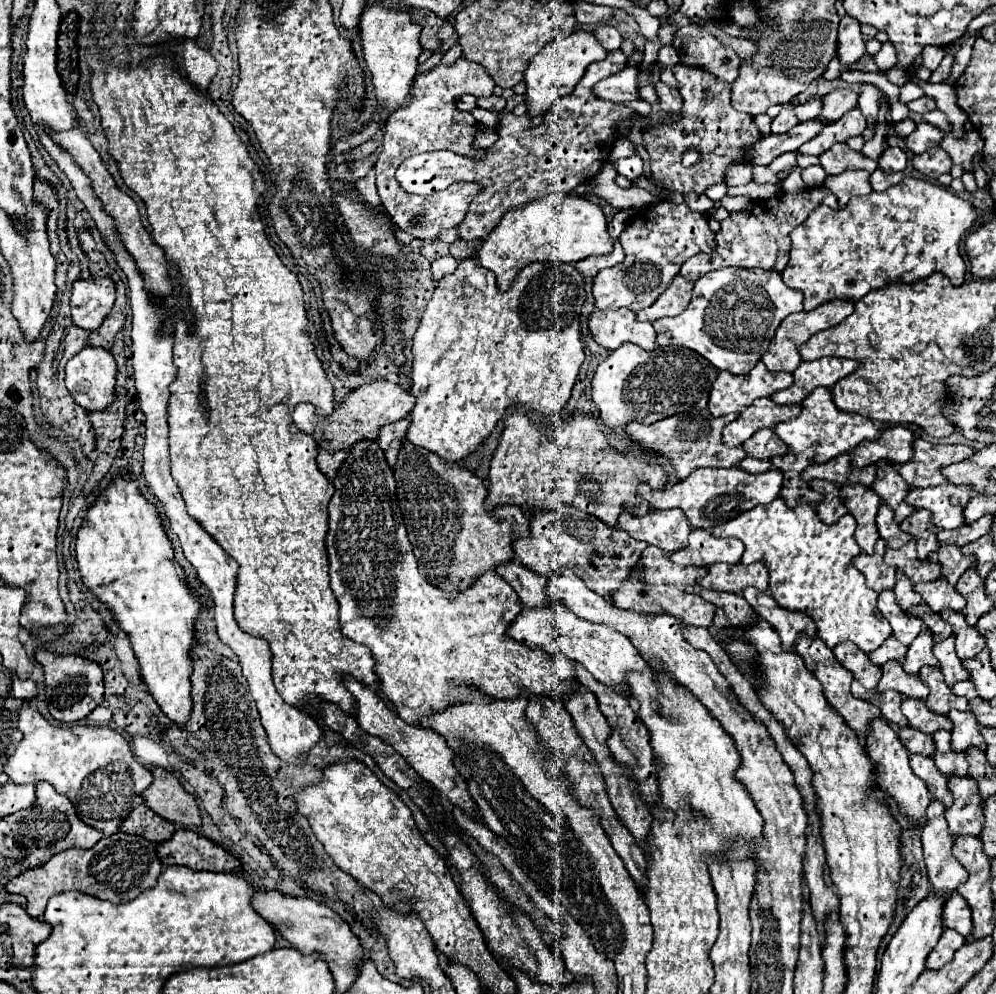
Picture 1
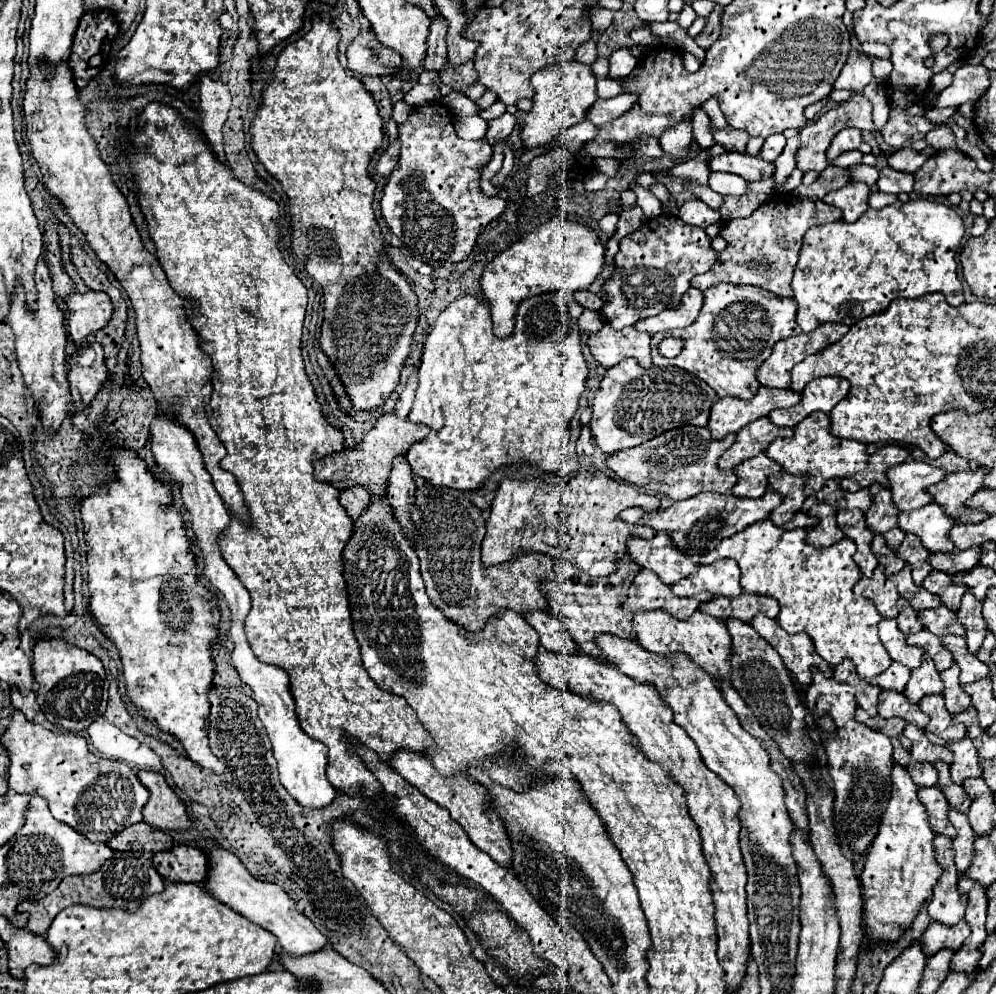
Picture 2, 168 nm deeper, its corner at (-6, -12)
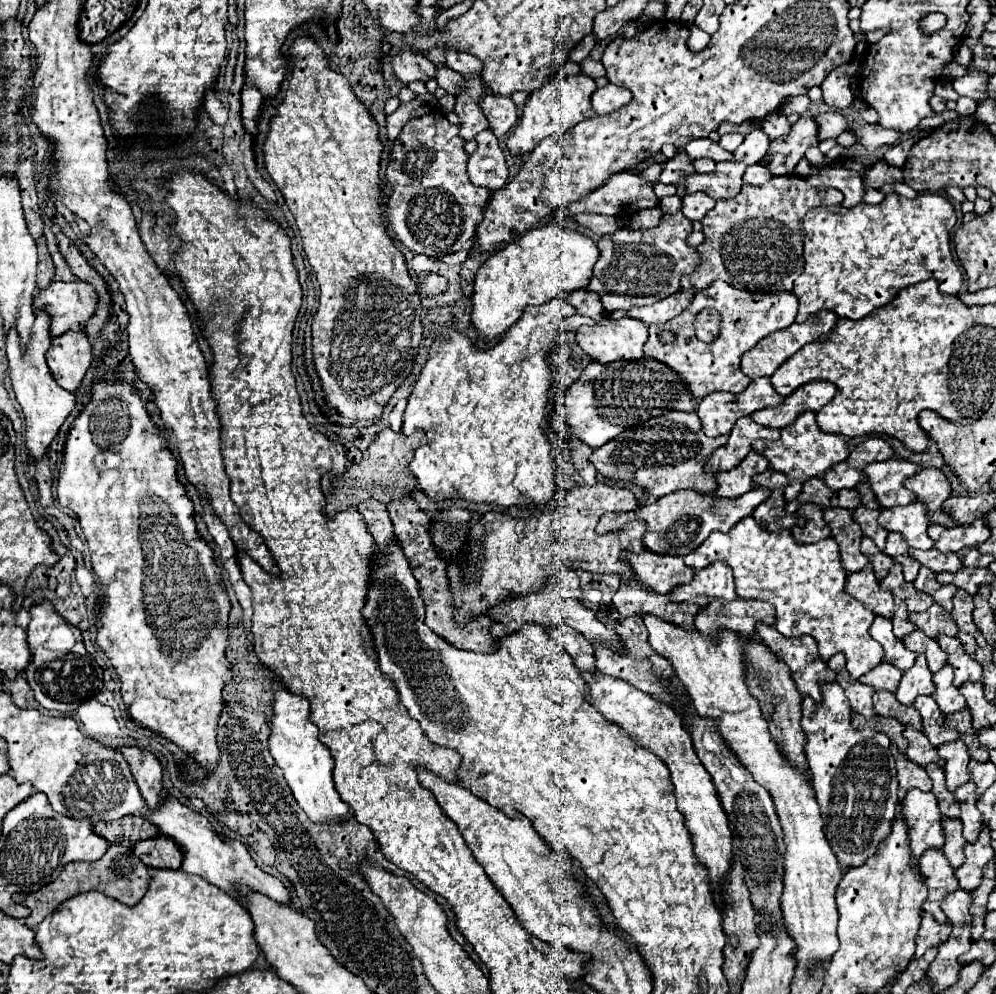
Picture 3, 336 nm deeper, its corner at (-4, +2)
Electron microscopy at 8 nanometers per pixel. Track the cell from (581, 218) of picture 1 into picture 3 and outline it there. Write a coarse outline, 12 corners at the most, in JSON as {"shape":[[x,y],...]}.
{"shape":[[558,224],[476,272],[472,326],[484,342],[526,306],[586,288],[598,256]]}

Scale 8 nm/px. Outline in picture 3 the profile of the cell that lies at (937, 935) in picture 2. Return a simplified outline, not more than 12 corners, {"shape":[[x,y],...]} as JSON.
{"shape":[[922,916],[916,936],[920,958],[928,948],[940,946],[952,932],[950,924],[938,924]]}

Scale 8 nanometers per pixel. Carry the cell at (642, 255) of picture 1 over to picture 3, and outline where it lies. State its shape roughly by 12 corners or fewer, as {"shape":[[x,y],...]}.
{"shape":[[682,212],[596,246],[588,284],[612,318],[678,292],[700,256]]}

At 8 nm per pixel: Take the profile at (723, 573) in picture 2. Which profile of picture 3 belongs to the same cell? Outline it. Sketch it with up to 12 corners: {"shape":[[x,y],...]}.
{"shape":[[726,564],[694,572],[694,580],[672,590],[670,600],[694,596],[736,598],[734,576]]}

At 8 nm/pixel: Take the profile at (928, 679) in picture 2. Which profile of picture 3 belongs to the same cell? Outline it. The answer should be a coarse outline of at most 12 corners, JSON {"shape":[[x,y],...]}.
{"shape":[[918,654],[896,690],[900,704],[912,706],[916,696],[934,694],[926,656]]}

